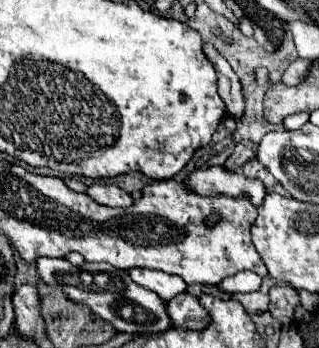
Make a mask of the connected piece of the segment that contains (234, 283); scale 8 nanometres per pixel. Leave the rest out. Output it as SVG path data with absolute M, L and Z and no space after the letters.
M239 272L231 278L225 278L217 288L221 292L253 292L253 290L259 290L261 286L261 278L255 274L255 272Z

